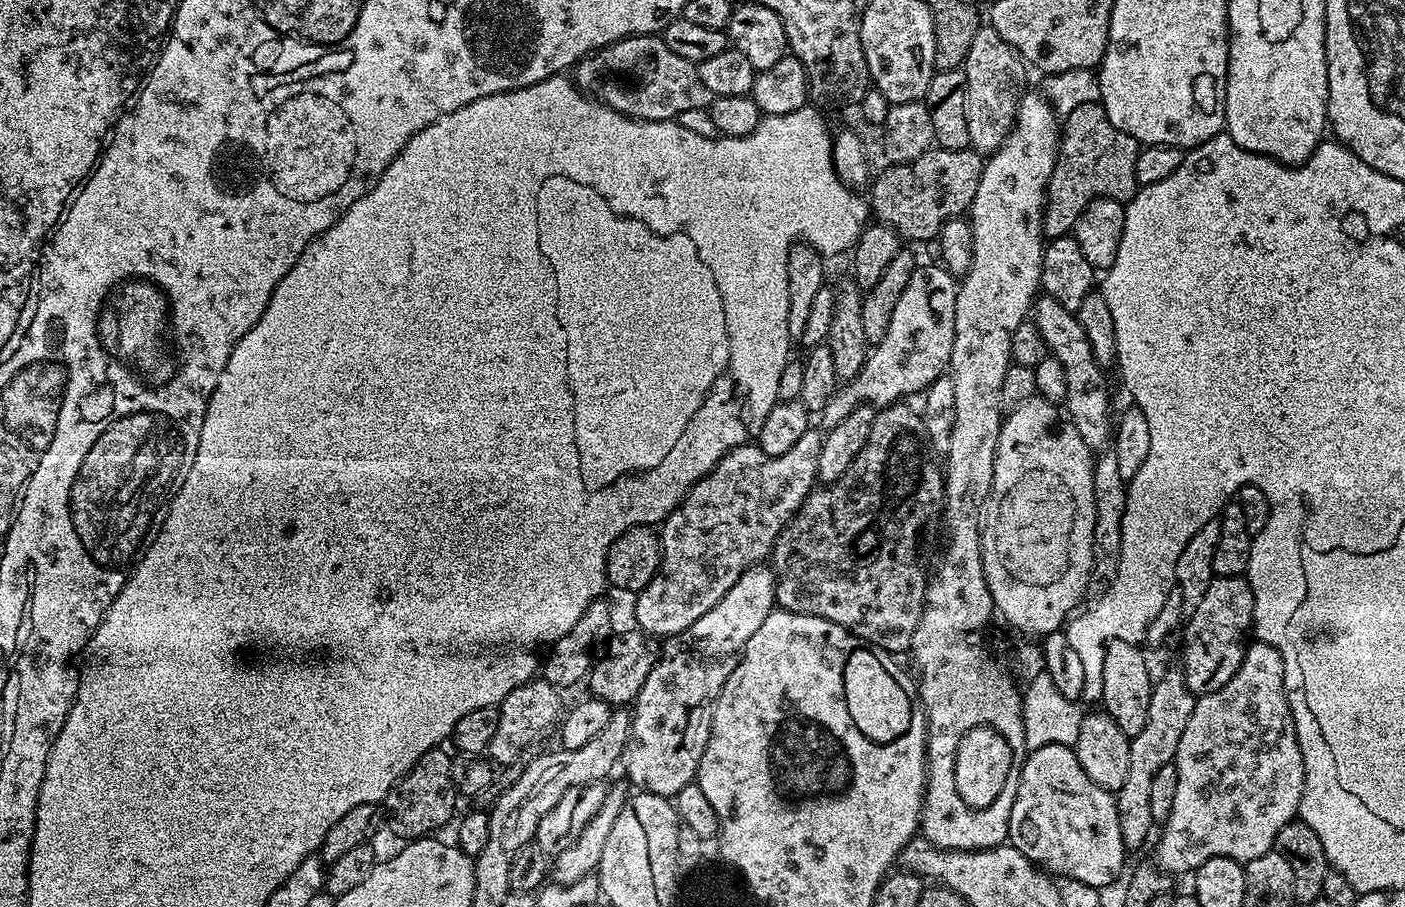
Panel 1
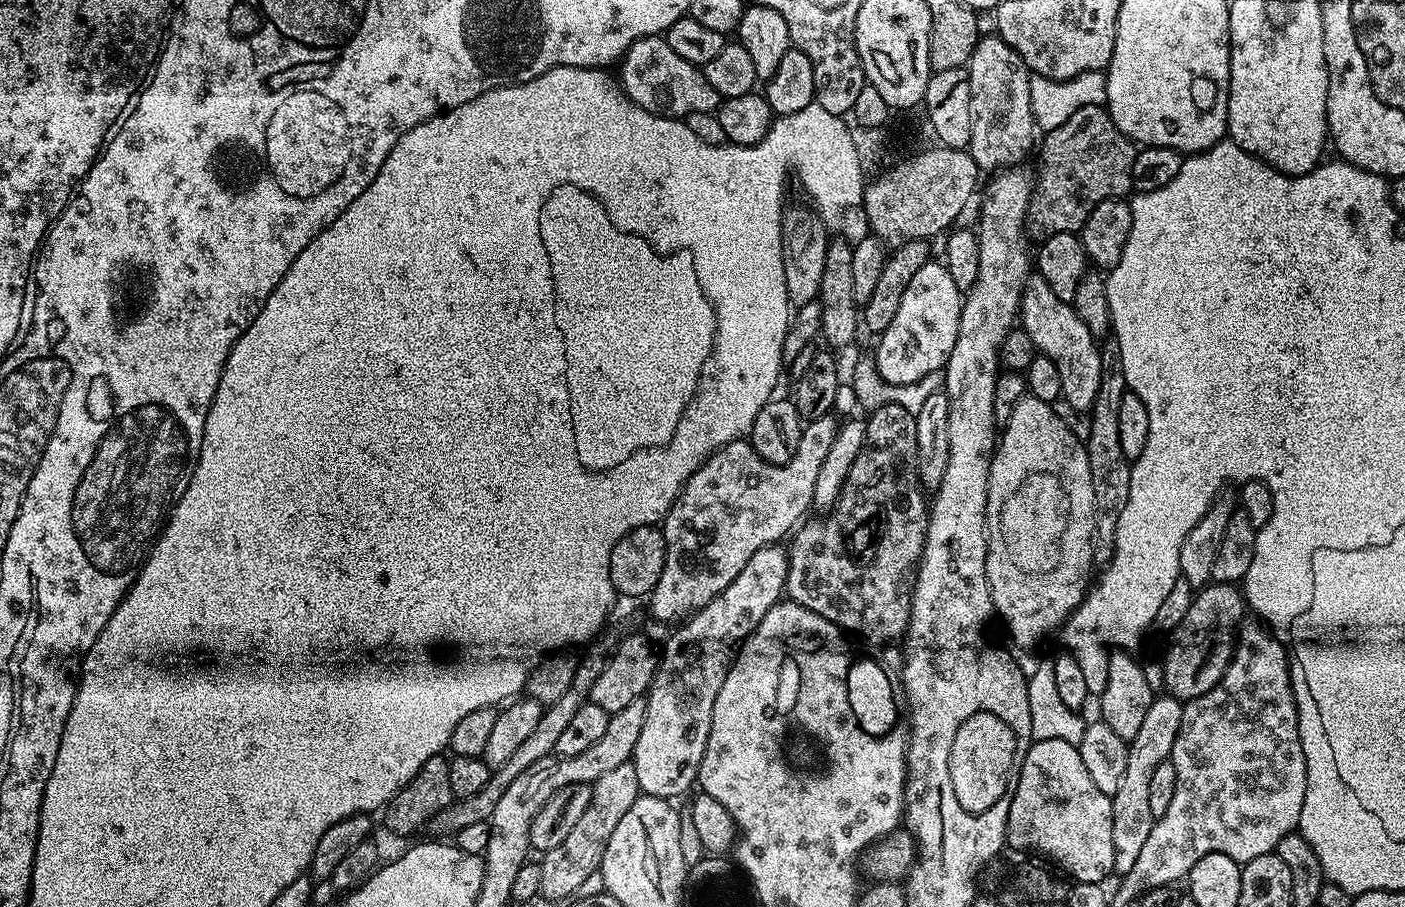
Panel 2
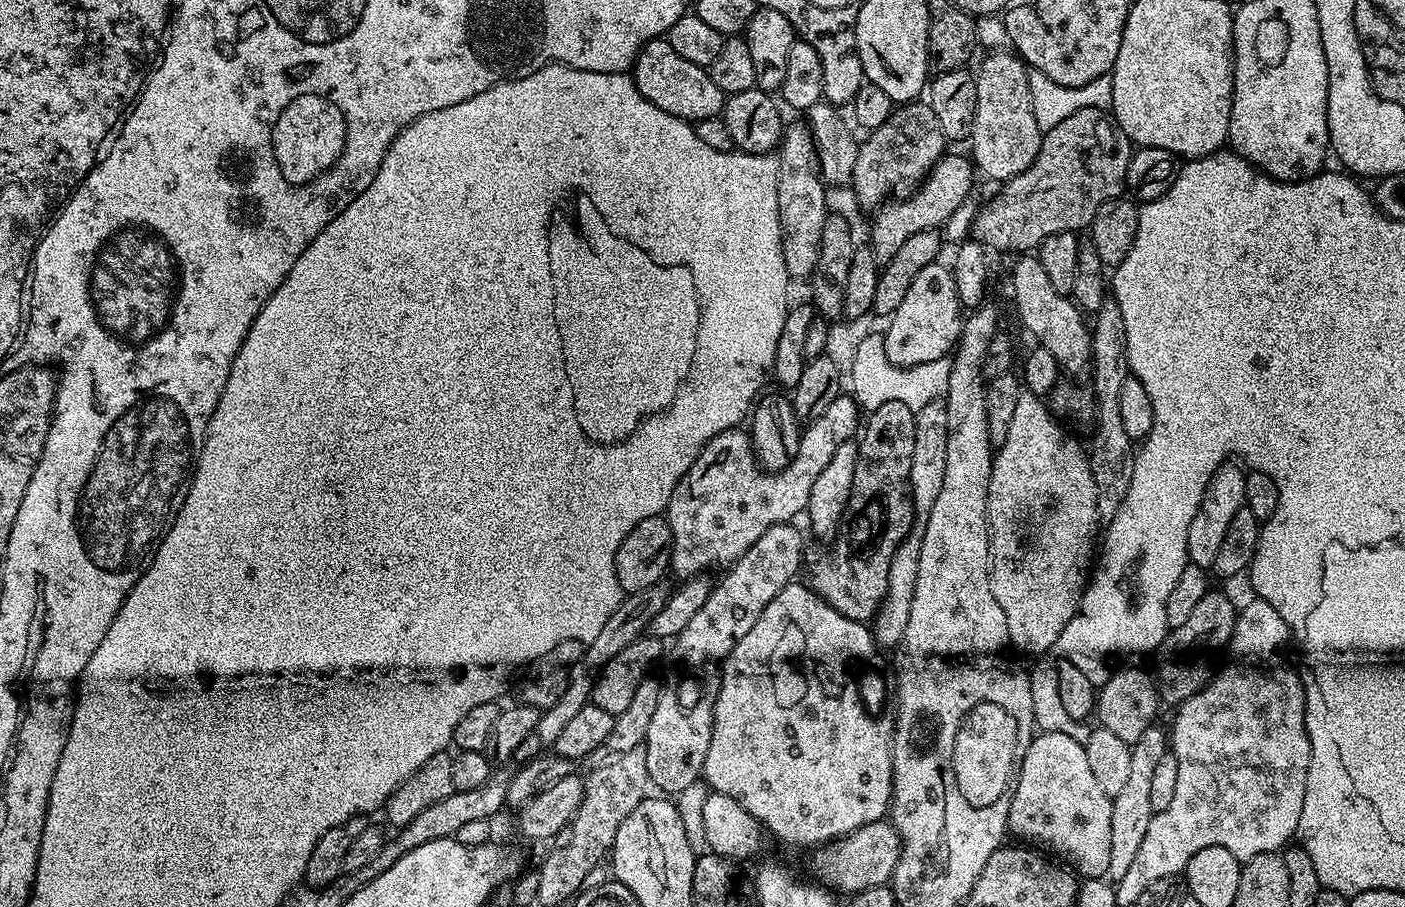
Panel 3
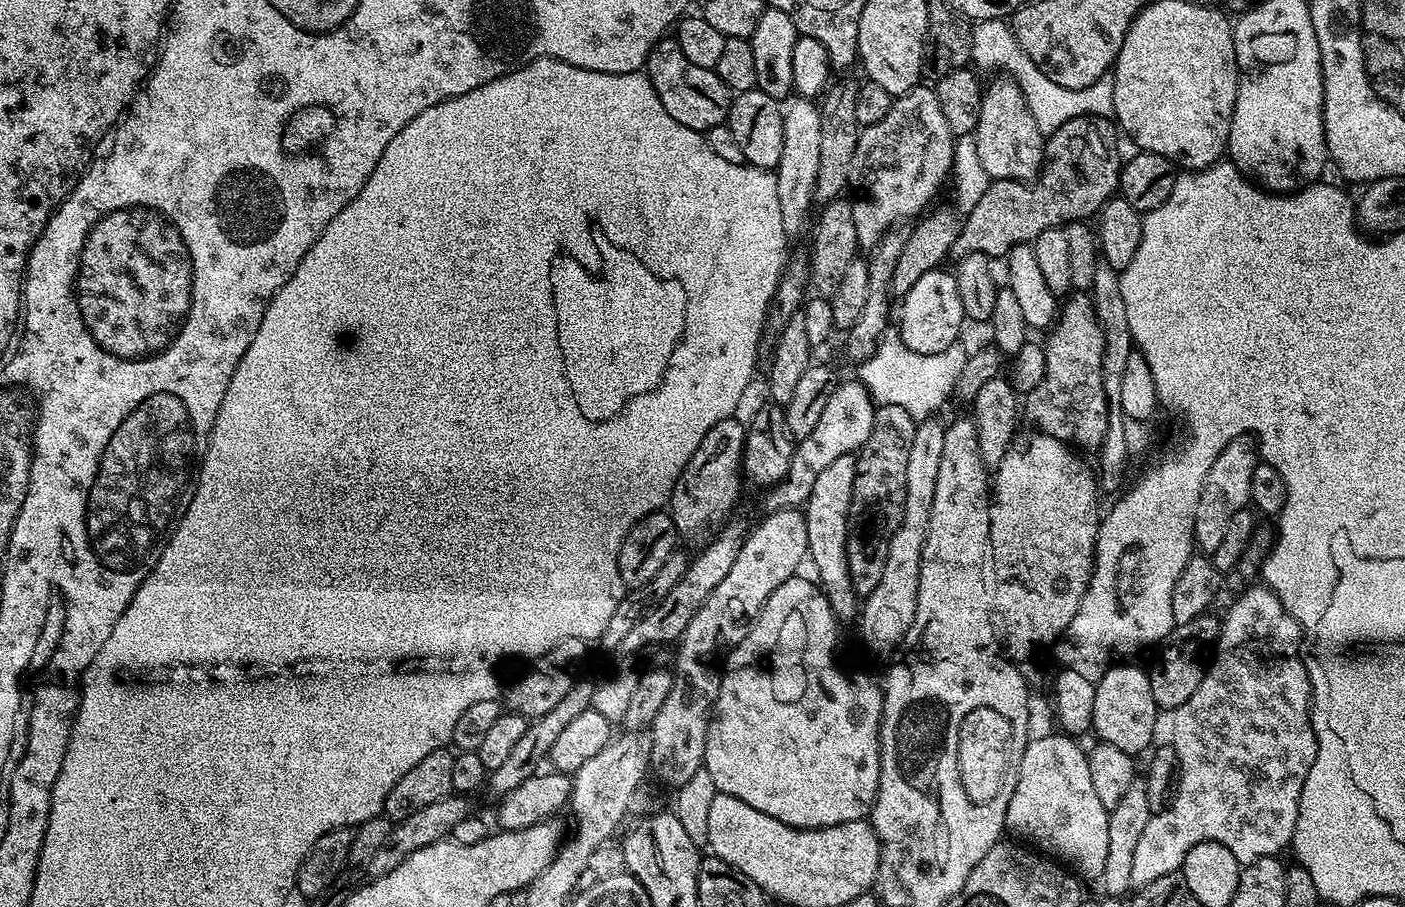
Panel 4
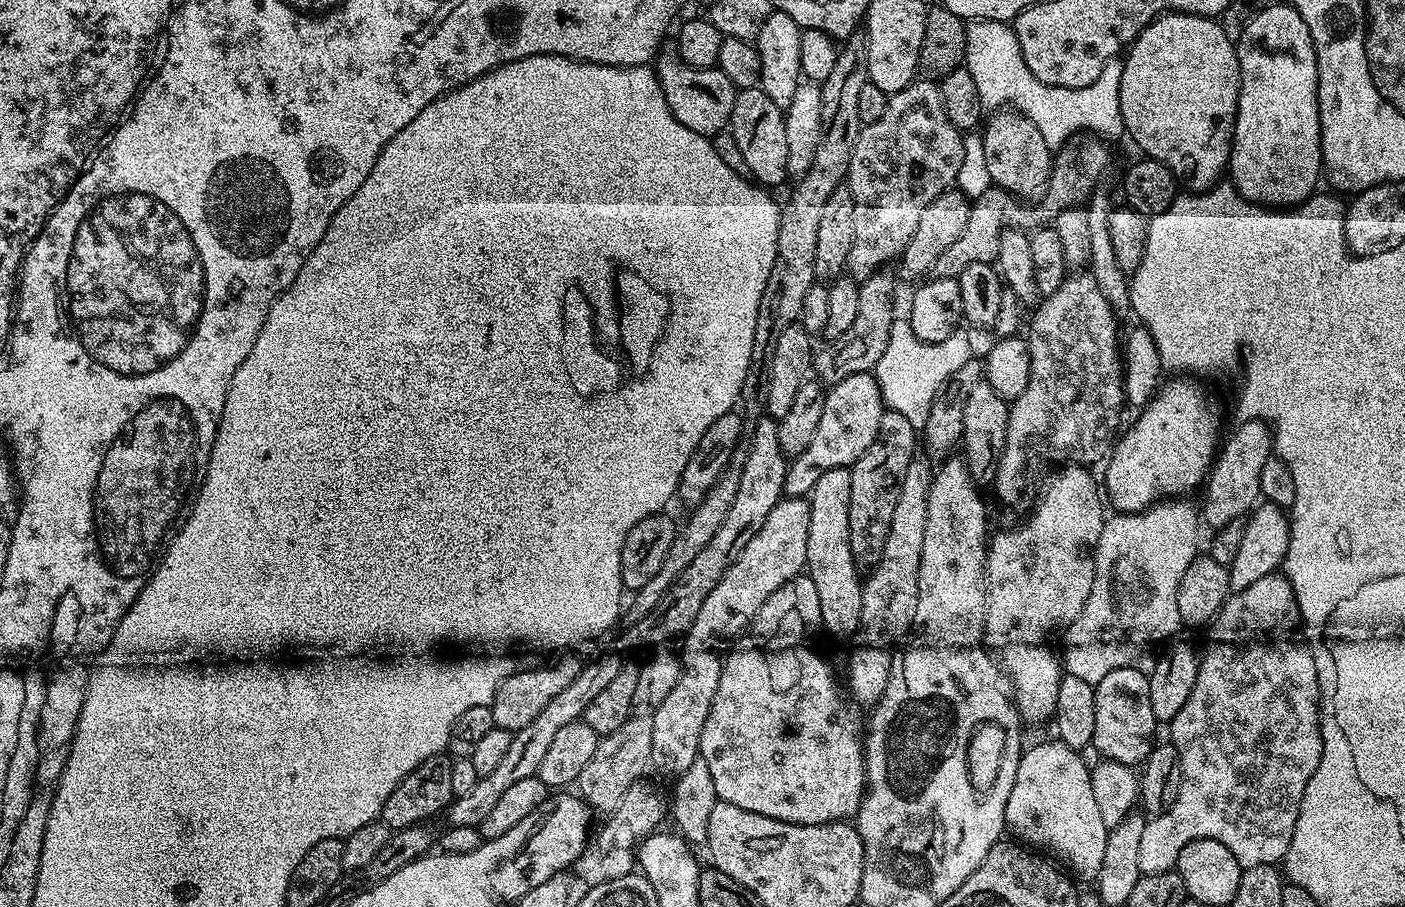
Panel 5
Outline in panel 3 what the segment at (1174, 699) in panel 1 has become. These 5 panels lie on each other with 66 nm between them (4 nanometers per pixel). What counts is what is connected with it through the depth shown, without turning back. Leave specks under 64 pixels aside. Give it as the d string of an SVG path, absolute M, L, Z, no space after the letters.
M1152 723L1142 733L1135 744L1131 745L1130 771L1122 790L1112 797L1112 813L1110 814L1110 862L1108 863L1109 881L1121 880L1126 875L1126 870L1138 855L1138 846L1142 846L1142 838L1146 838L1146 830L1150 826L1154 815L1150 806L1150 785L1154 769L1164 752L1169 751L1170 736L1167 731L1159 728L1159 723Z

